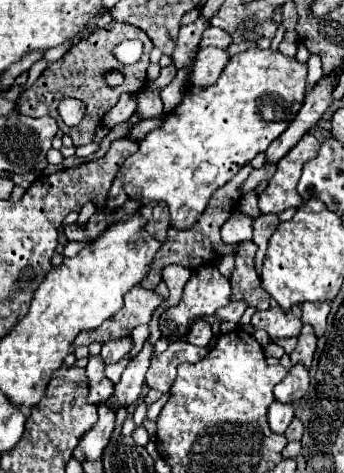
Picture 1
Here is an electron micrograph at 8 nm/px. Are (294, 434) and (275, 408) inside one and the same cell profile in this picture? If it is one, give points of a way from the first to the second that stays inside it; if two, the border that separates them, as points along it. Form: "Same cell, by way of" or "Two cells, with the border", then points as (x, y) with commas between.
Two cells, with the border (284, 434), (286, 432), (286, 429), (288, 428), (288, 425), (290, 425), (292, 419), (294, 419), (295, 416)

